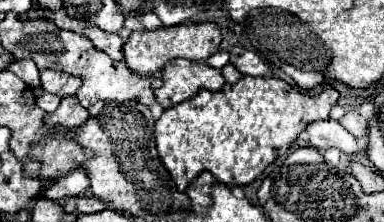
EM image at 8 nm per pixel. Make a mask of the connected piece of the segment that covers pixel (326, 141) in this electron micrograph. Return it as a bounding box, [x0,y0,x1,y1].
[305,120,359,155]

